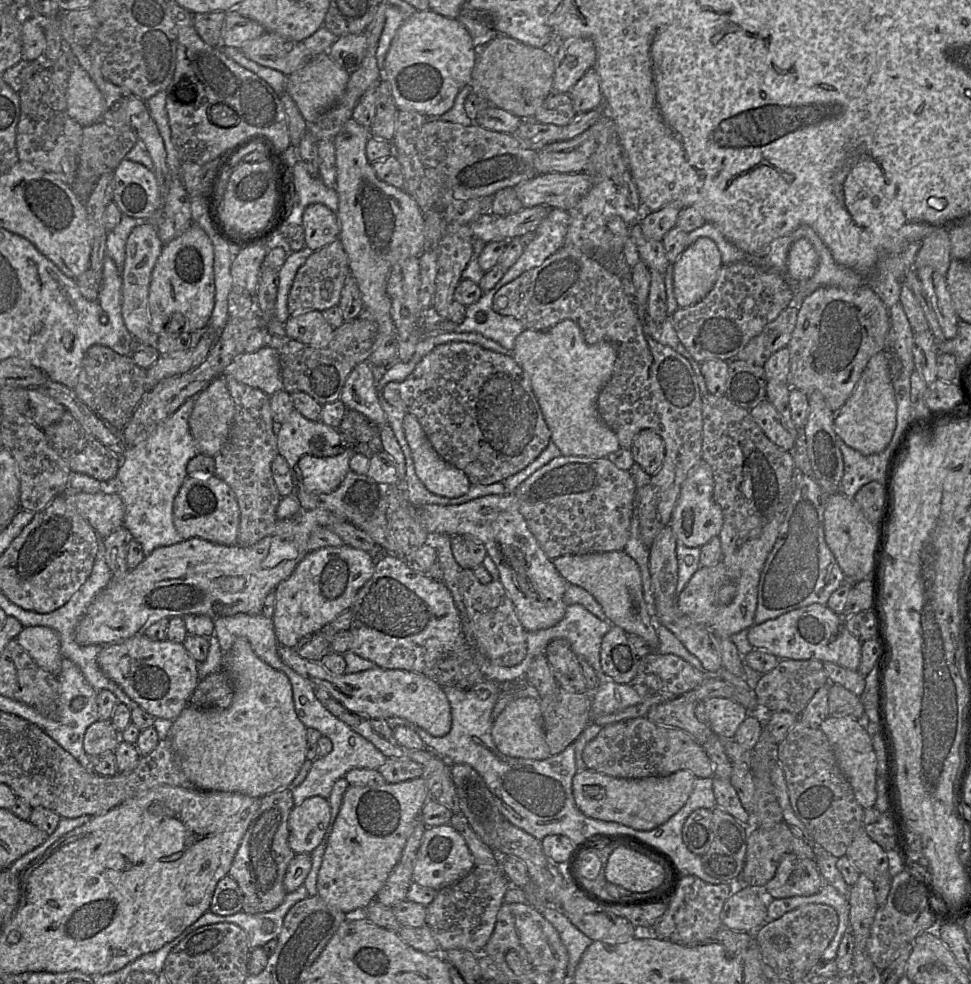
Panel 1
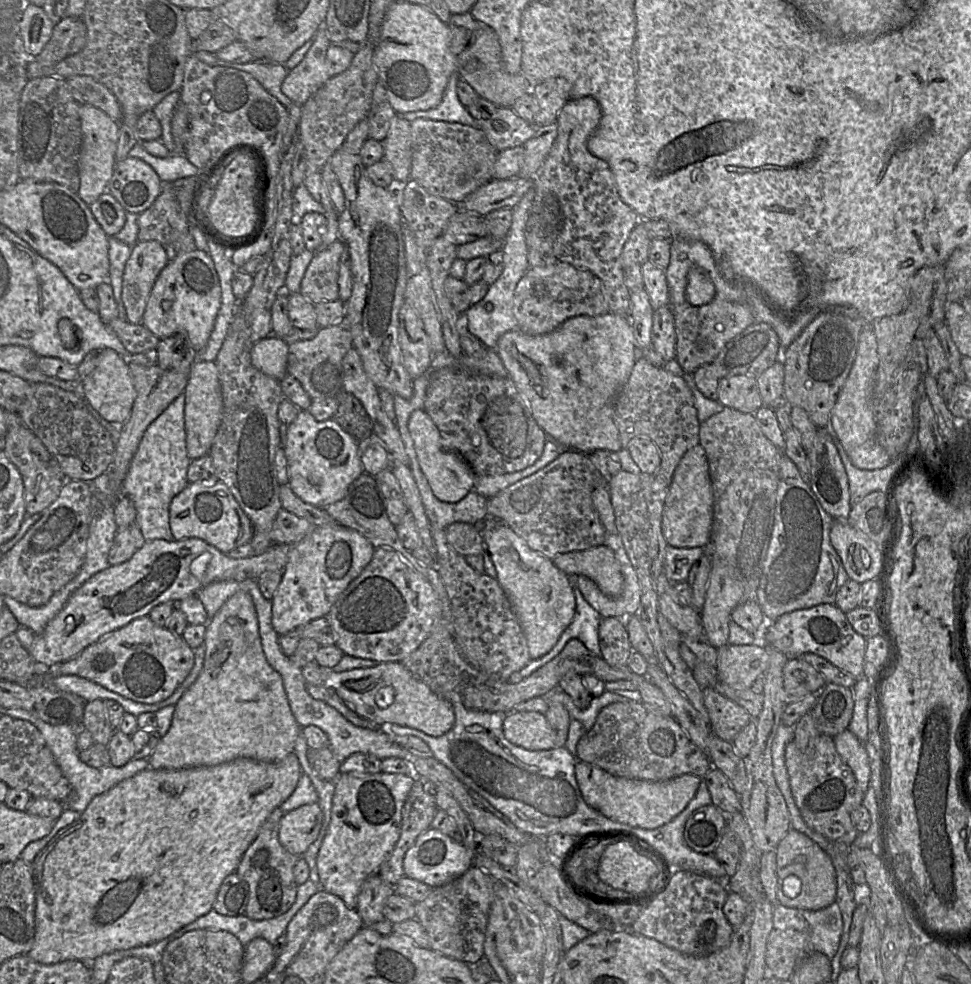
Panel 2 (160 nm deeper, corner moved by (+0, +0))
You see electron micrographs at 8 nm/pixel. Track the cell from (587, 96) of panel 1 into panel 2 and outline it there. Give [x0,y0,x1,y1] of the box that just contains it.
[525,97,640,319]

